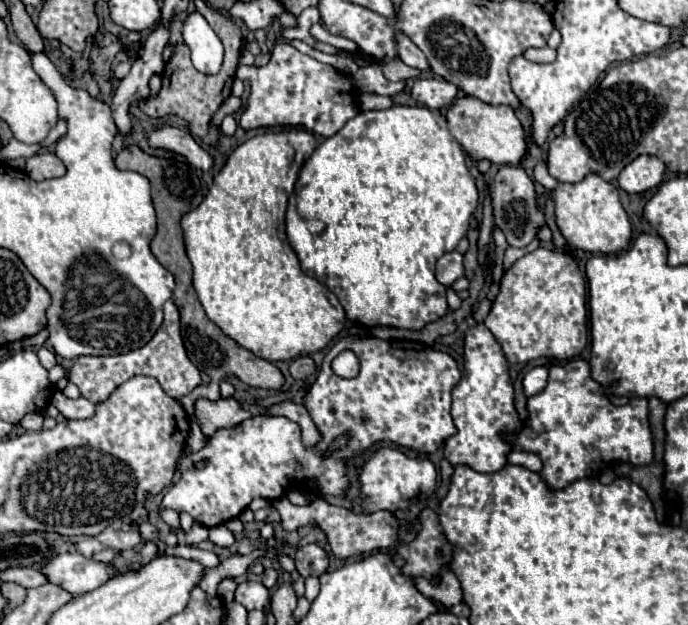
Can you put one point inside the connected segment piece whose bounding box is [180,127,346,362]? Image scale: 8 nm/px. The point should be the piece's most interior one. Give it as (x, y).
(248, 279)

